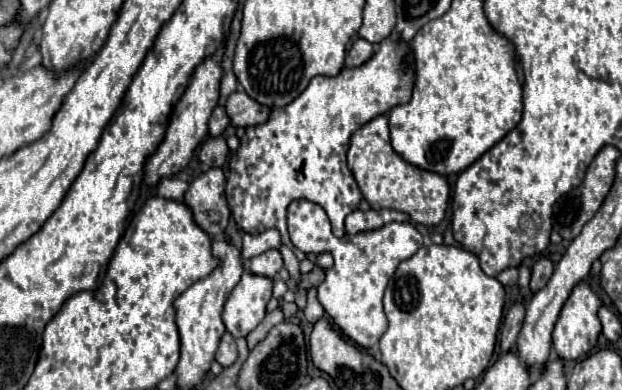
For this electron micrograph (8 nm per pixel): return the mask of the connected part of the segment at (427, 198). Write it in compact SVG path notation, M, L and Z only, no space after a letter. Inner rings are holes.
M377 115L363 127L359 127L349 141L347 151L349 169L355 175L355 181L373 209L399 209L411 215L413 223L437 225L445 217L449 201L449 183L443 175L419 169L405 161L391 147L389 139L389 117Z

